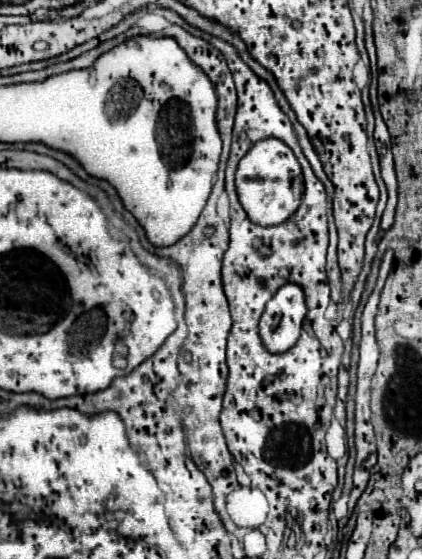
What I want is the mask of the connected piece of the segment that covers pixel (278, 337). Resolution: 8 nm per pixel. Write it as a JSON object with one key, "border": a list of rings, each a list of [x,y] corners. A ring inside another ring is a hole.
{"border":[[[284,284],[266,304],[260,318],[260,336],[268,352],[282,354],[300,338],[302,320],[306,316],[304,292],[298,284]]]}

